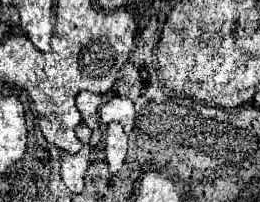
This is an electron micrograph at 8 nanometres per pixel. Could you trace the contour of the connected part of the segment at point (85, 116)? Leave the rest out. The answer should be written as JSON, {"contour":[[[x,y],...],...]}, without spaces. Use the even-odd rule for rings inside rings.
{"contour":[[[82,91],[76,97],[76,107],[82,113],[82,123],[90,127],[92,137],[90,137],[90,145],[96,147],[100,143],[102,137],[102,129],[100,129],[100,119],[98,119],[98,109],[102,105],[102,97],[98,93],[90,93],[90,91]]]}

